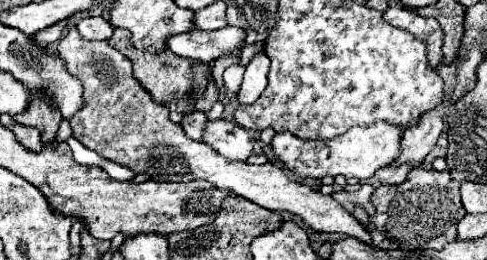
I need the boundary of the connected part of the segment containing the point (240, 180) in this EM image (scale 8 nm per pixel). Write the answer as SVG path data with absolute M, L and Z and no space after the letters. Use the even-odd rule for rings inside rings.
M70 26L68 32L64 34L64 38L58 42L58 54L66 60L70 74L74 74L82 80L84 94L86 94L84 108L80 108L70 118L70 126L74 132L72 136L78 138L84 146L96 150L100 156L104 156L112 162L118 162L122 166L128 166L130 170L134 170L134 174L146 172L146 174L150 174L152 180L158 180L158 182L192 182L192 180L202 178L222 190L234 192L254 204L260 204L262 208L288 210L292 214L298 214L314 230L342 232L342 234L348 234L352 238L358 238L358 240L370 244L370 234L366 232L366 228L350 212L346 212L332 196L324 196L320 190L312 190L306 184L298 184L298 182L290 180L290 176L280 166L274 166L270 162L262 164L262 166L254 166L254 164L246 164L246 162L230 162L224 156L220 156L218 152L214 152L208 144L190 140L186 136L186 132L182 132L182 124L176 124L168 118L168 106L156 104L152 100L152 96L146 92L146 88L132 76L130 60L124 54L120 54L116 48L112 48L108 42L84 40L78 34L78 28Z

